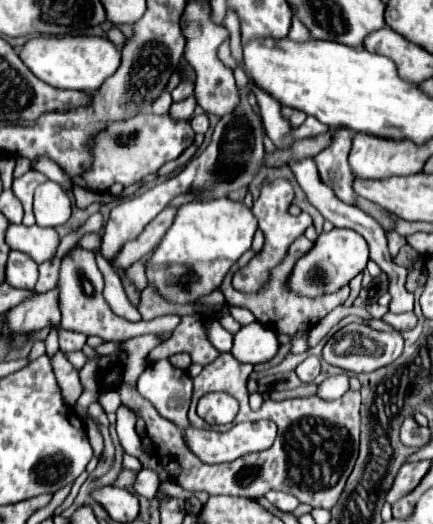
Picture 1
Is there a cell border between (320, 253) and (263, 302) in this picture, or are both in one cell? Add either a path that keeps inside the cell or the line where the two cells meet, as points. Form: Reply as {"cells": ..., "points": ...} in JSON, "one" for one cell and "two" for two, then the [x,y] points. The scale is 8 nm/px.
{"cells":"two","points":[[314,242],[313,247],[297,260],[291,275],[287,278],[286,287],[289,292],[312,299],[337,292]]}

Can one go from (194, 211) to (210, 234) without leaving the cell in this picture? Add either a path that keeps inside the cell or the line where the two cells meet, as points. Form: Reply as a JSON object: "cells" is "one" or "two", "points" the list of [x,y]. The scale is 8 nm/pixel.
{"cells":"one","points":[[200,223]]}

